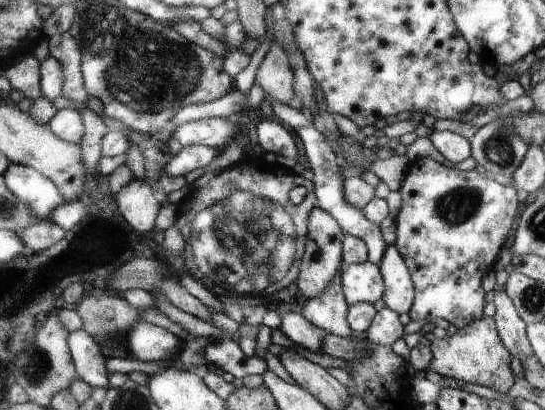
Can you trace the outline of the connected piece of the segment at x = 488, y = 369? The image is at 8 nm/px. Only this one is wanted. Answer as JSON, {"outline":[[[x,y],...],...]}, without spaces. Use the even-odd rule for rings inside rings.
{"outline":[[[492,318],[477,319],[469,326],[453,330],[444,339],[435,339],[429,345],[433,359],[429,368],[443,378],[458,379],[459,382],[480,385],[499,393],[509,392],[515,383],[511,369],[511,353],[500,338],[496,321]]]}

